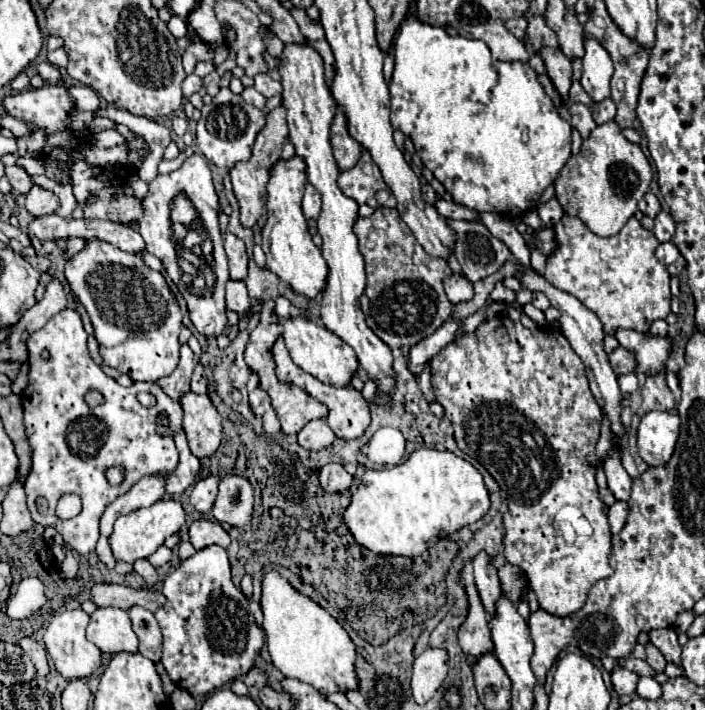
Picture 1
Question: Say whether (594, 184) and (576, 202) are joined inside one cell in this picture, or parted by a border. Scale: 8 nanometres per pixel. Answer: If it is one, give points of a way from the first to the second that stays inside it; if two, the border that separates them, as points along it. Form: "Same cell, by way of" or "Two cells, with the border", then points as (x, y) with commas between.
Same cell, by way of (579, 196)

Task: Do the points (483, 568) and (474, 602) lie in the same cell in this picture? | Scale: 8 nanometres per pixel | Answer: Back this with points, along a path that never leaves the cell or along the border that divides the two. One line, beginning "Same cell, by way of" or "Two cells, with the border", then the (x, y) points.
Two cells, with the border (473, 561), (473, 573), (476, 588), (478, 588), (480, 598), (482, 599), (482, 604), (484, 604), (484, 608), (486, 609), (487, 615), (490, 616)

